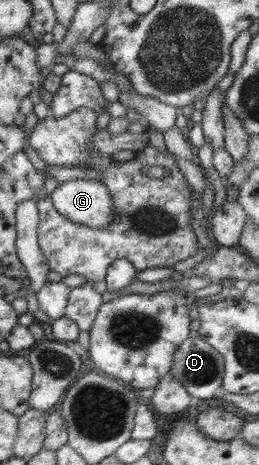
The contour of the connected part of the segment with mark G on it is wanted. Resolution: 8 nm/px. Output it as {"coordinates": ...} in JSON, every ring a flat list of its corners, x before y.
{"coordinates":[[97,180,60,183,46,203,67,220,94,229,107,226,113,216,110,195]]}

